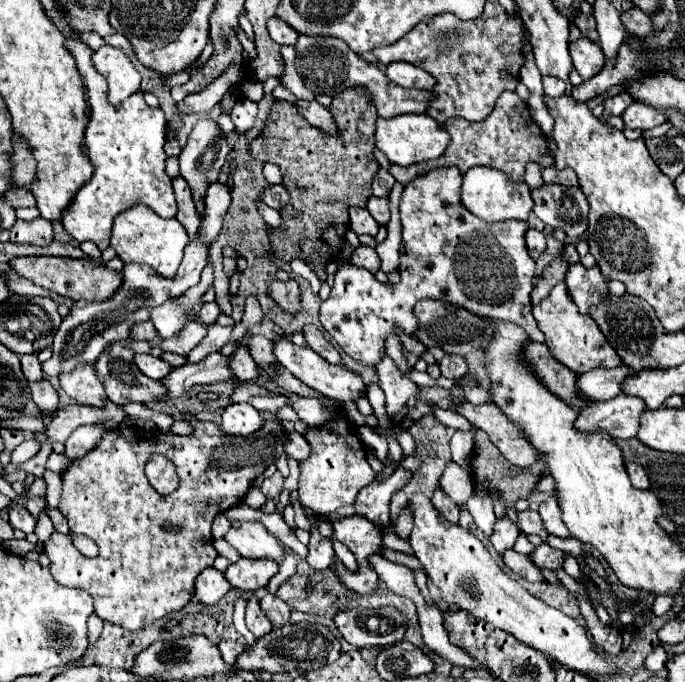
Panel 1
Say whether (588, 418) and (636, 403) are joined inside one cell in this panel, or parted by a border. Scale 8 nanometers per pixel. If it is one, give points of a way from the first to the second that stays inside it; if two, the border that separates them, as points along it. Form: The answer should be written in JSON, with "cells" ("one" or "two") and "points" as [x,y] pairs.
{"cells":"one","points":[[609,406]]}

